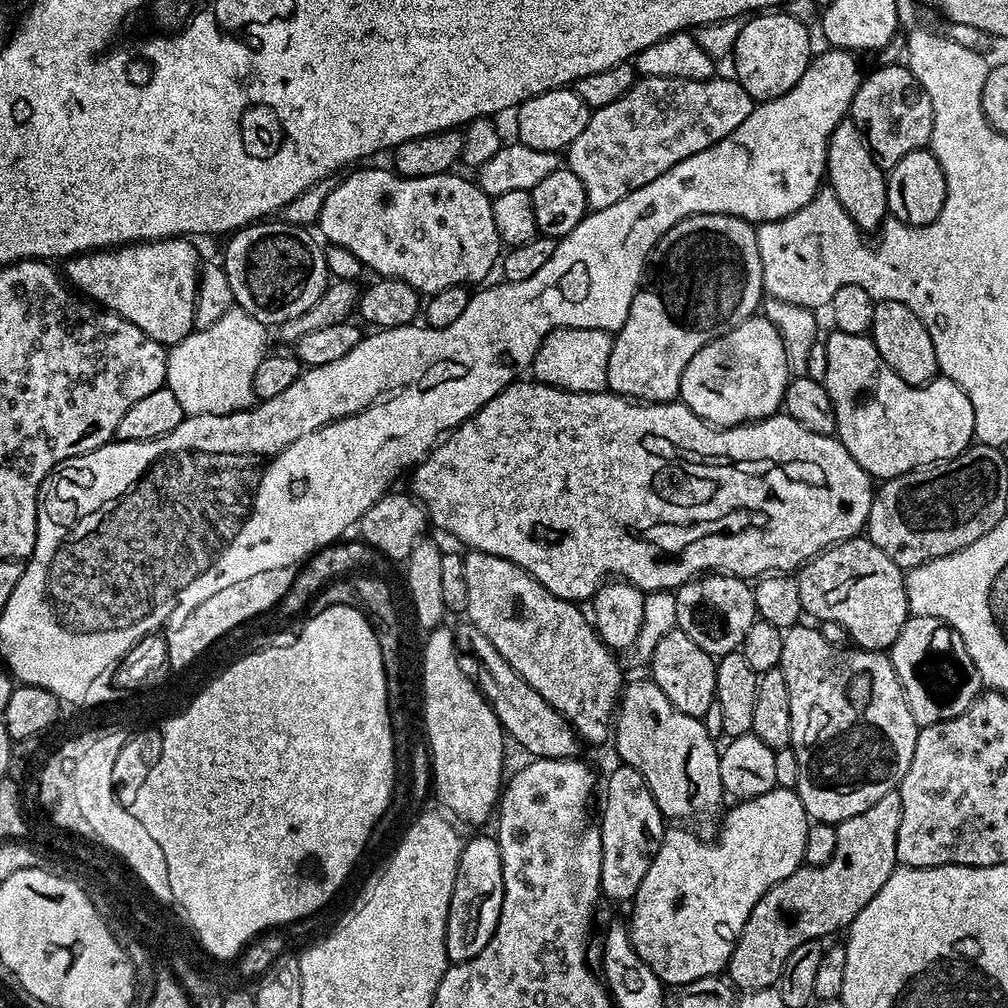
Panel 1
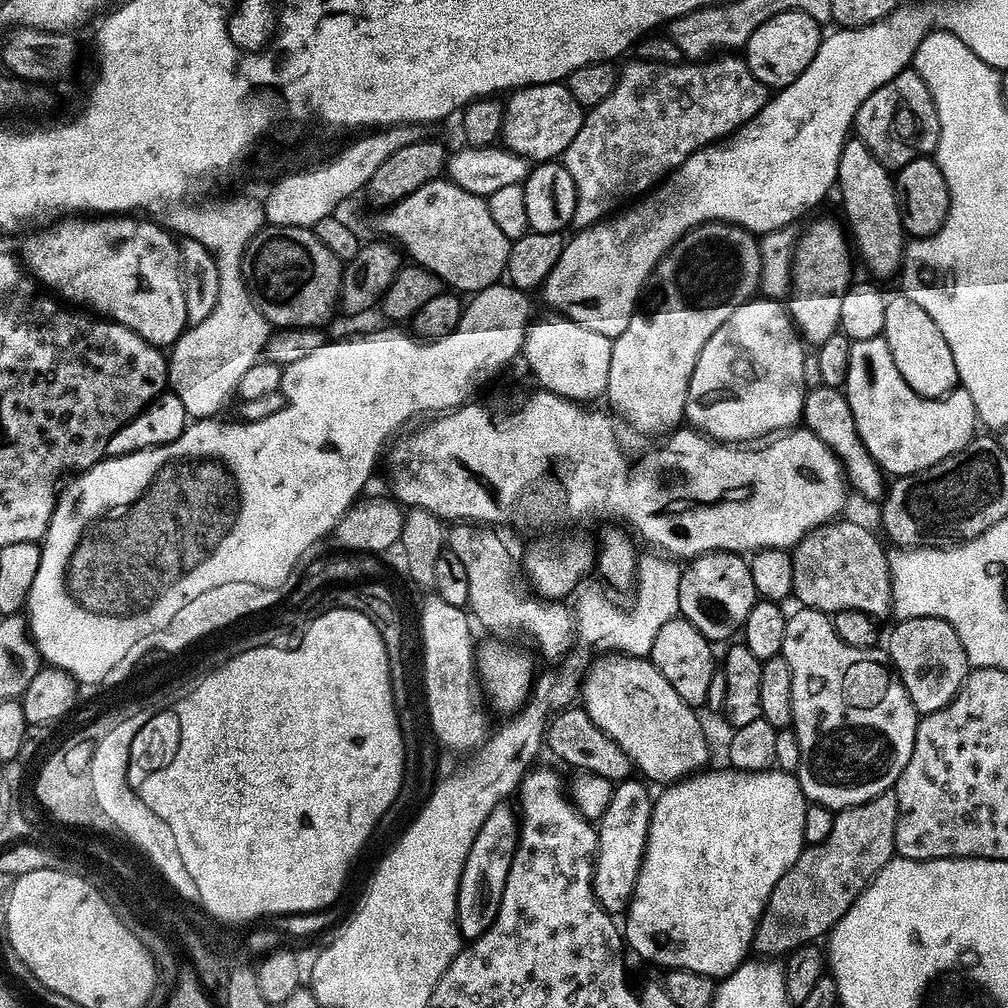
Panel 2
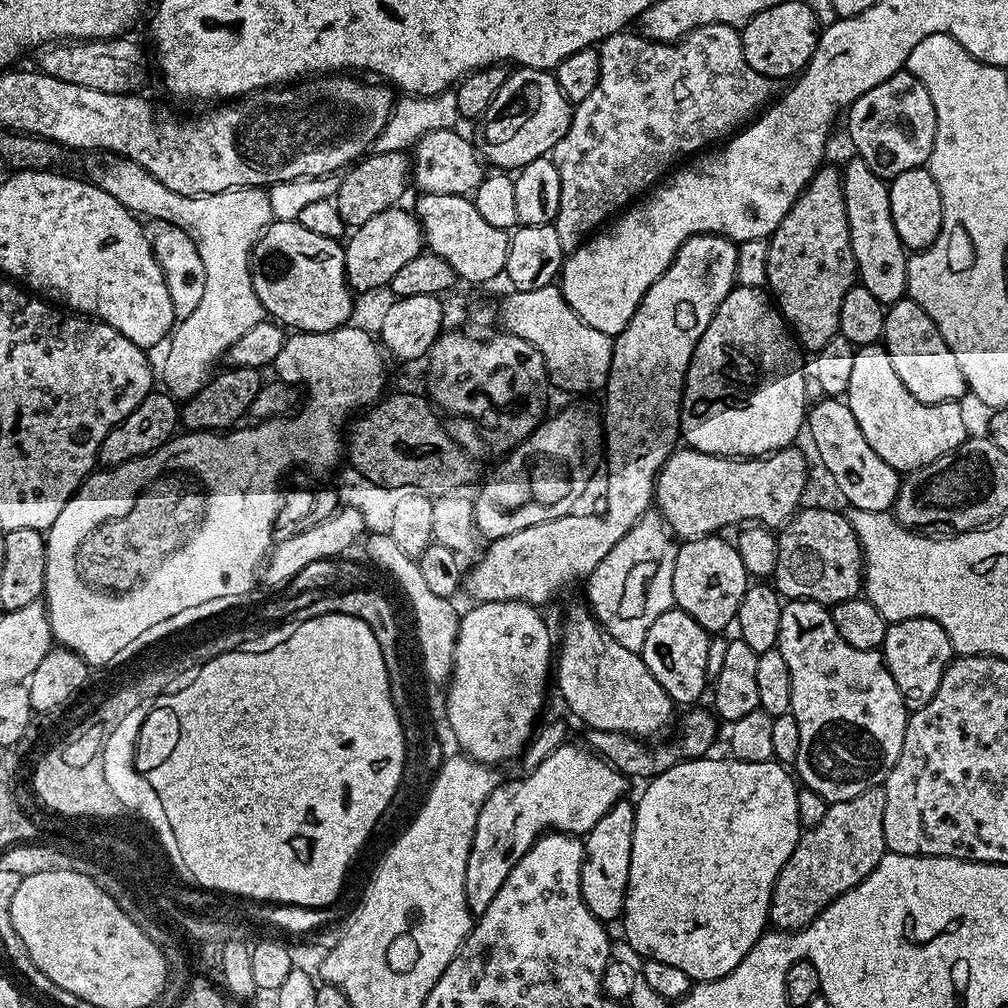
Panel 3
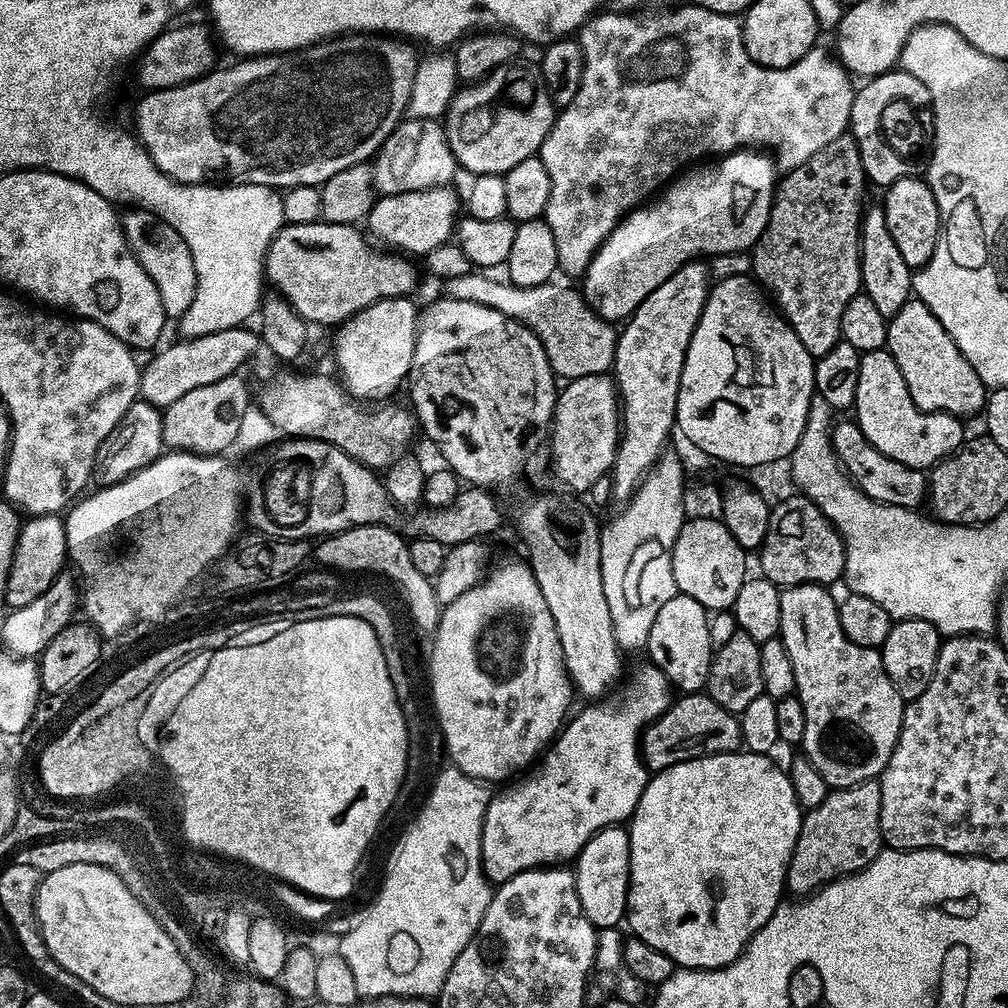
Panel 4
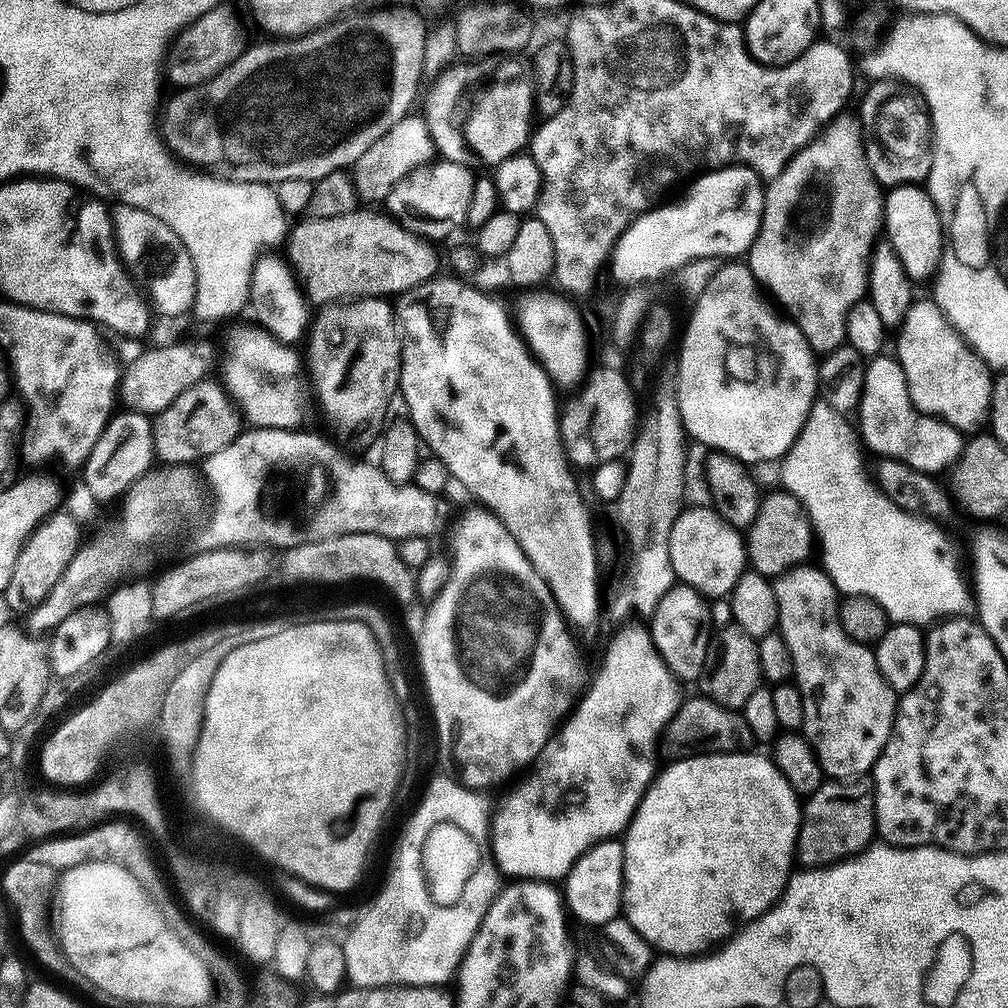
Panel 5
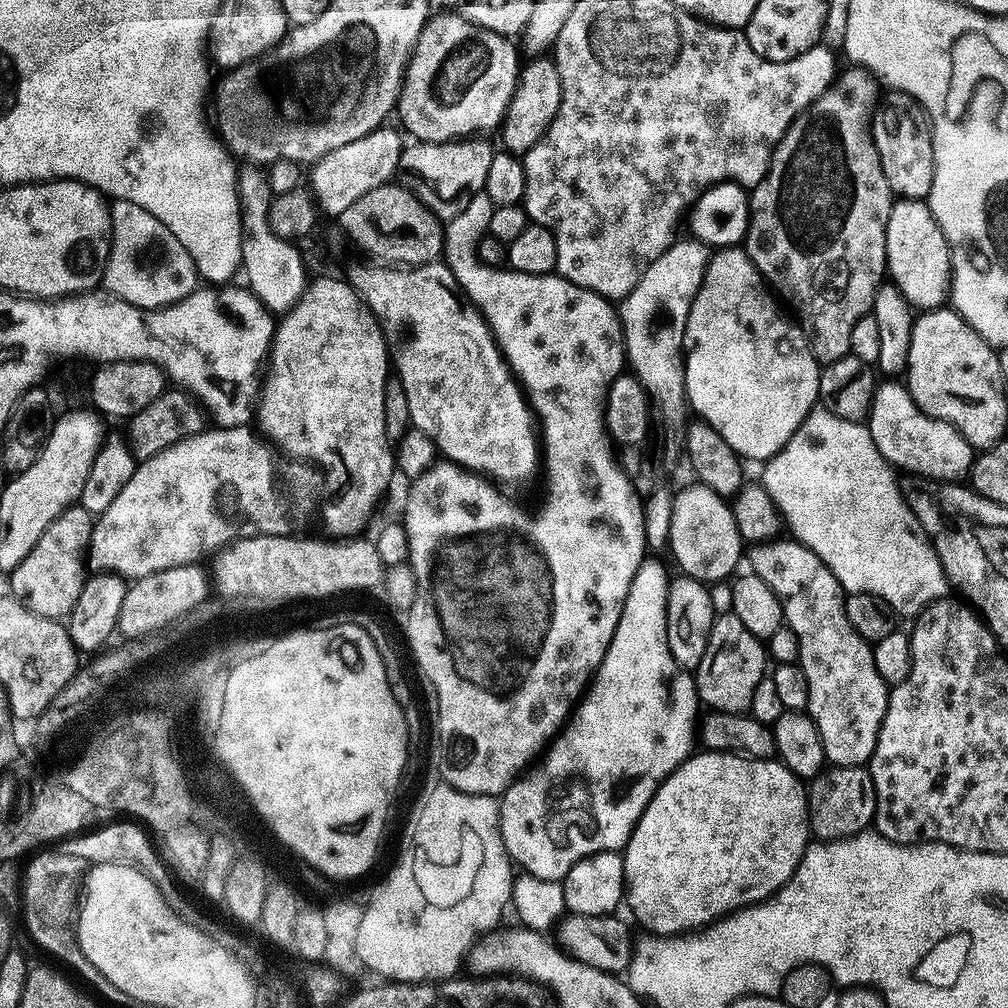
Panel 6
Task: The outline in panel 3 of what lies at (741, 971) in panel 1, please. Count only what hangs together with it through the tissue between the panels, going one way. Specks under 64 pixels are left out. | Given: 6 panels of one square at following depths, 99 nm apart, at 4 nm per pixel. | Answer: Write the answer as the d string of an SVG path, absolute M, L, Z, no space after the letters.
M880 786L868 788L854 798L829 803L822 822L818 822L813 828L804 828L790 858L786 858L786 866L782 866L772 891L772 905L768 911L769 921L780 930L804 928L810 922L814 922L814 918L818 918L818 914L822 914L822 910L830 906L830 902L834 902L839 896L858 886L858 882L865 880L874 870L874 866L878 866L886 851L882 826L885 814L886 794Z

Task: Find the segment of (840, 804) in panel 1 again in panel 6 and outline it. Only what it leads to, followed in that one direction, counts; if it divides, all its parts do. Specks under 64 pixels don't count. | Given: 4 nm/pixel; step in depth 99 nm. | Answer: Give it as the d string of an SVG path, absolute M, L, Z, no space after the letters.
M778 538L767 544L758 544L751 549L752 552L752 568L751 571L755 575L762 578L762 582L766 582L766 586L770 586L770 590L774 590L774 594L780 596L782 602L782 610L784 611L784 622L787 628L794 630L794 634L798 638L798 646L800 647L799 665L806 674L806 686L810 686L810 698L808 699L807 713L812 717L814 726L818 726L818 734L822 738L822 746L824 747L824 758L829 765L845 768L846 766L864 766L867 765L868 759L872 757L872 751L876 745L876 739L880 733L880 727L884 721L886 714L886 706L888 705L888 694L890 686L882 678L882 674L878 674L878 666L874 666L874 654L872 653L873 645L869 641L864 640L858 634L858 630L854 630L854 626L850 626L850 618L846 618L846 610L844 609L845 591L841 588L838 578L834 578L834 574L820 561L818 554L814 554L807 546L797 542L795 539Z

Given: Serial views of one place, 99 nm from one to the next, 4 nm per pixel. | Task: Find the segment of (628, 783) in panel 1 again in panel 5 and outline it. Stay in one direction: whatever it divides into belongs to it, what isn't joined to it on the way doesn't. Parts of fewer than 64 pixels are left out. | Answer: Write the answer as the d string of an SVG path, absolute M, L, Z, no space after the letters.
M619 839L602 840L583 852L574 862L563 881L562 896L566 908L584 924L602 926L617 919L622 912L624 899L624 846Z

